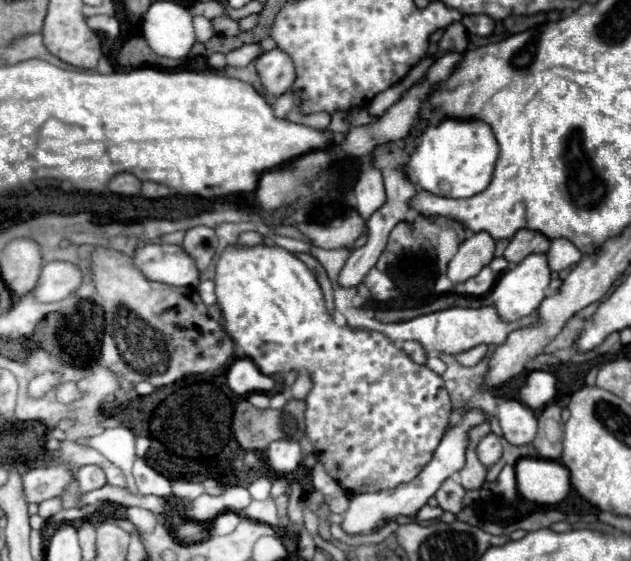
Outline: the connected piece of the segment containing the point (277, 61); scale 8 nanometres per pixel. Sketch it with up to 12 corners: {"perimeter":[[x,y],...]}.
{"perimeter":[[280,49],[256,59],[264,93],[290,91],[296,73]]}

